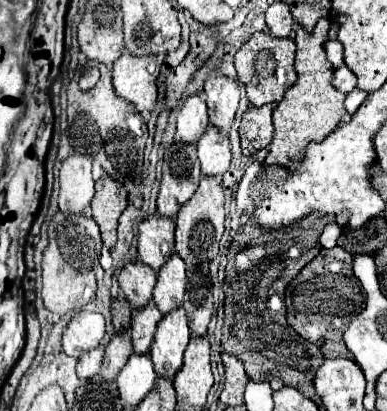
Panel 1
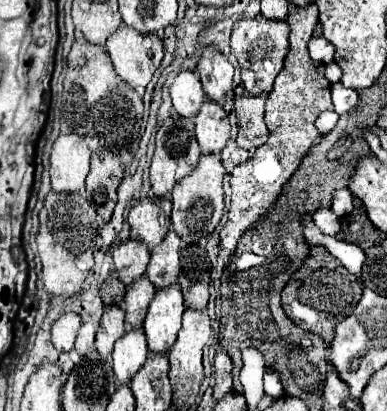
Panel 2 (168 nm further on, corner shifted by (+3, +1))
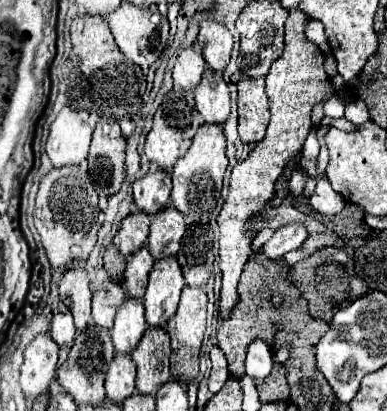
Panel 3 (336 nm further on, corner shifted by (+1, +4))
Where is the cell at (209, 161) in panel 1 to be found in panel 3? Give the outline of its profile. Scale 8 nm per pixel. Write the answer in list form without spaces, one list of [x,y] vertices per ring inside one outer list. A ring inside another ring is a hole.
[[[206,69],[194,93],[196,93],[196,109],[202,115],[204,123],[224,125],[230,113],[230,91],[222,73]]]

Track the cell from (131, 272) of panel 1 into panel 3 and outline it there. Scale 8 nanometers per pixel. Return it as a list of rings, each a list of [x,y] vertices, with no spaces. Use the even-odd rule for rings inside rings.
[[[134,209],[128,217],[122,219],[116,239],[118,239],[118,249],[124,257],[132,255],[132,251],[144,245],[148,237],[148,227],[150,227],[150,215],[138,209]]]

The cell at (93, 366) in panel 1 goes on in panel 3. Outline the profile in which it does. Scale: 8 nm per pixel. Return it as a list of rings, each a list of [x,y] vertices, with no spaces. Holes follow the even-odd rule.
[[[68,269],[62,279],[58,281],[58,295],[60,301],[70,309],[74,317],[76,329],[84,331],[90,319],[90,301],[92,301],[92,291],[90,291],[90,281],[84,269]]]

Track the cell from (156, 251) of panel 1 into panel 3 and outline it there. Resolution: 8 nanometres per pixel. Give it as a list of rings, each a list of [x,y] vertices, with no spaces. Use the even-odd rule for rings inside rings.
[[[154,169],[134,181],[134,203],[138,209],[156,215],[160,209],[168,205],[170,191],[172,191],[170,173]]]

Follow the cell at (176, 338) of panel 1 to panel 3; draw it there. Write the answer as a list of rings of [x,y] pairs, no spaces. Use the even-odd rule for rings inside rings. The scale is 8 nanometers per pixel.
[[[176,257],[158,259],[148,275],[148,287],[144,293],[148,325],[166,325],[166,321],[176,313],[182,287],[184,277]]]

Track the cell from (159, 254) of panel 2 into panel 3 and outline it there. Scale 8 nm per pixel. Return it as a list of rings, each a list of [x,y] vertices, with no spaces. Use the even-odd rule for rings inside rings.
[[[172,205],[164,207],[160,213],[152,217],[152,223],[150,223],[148,247],[152,251],[152,257],[162,259],[164,255],[176,255],[184,233],[186,233],[184,215],[176,211],[176,207]]]

